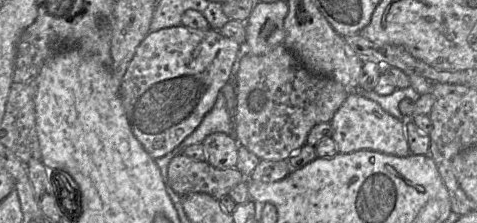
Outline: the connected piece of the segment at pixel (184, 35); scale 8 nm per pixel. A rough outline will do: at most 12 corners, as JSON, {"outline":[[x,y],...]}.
{"outline":[[215,29],[149,32],[120,82],[153,158],[234,81],[242,47]]}

